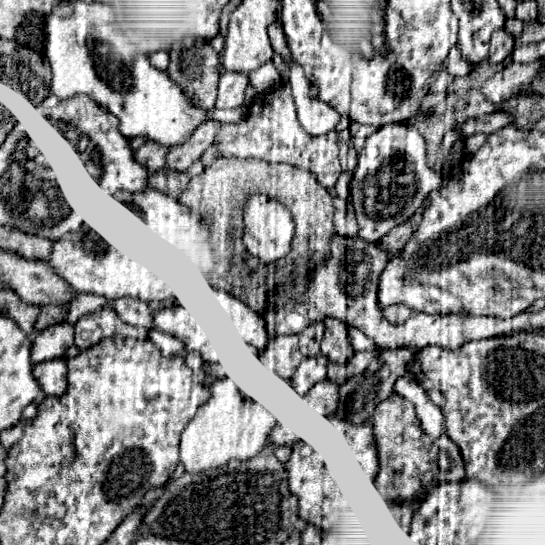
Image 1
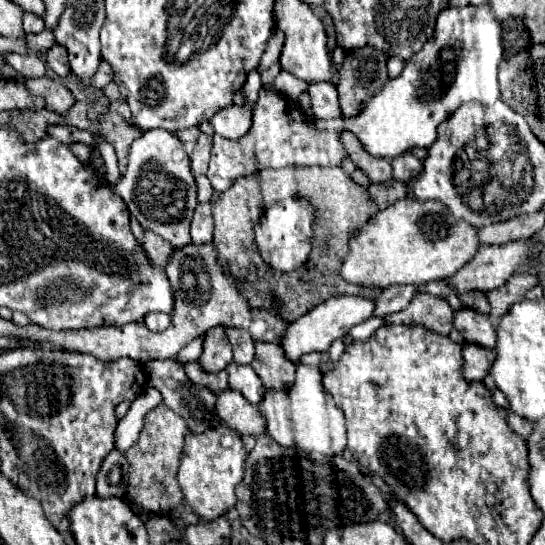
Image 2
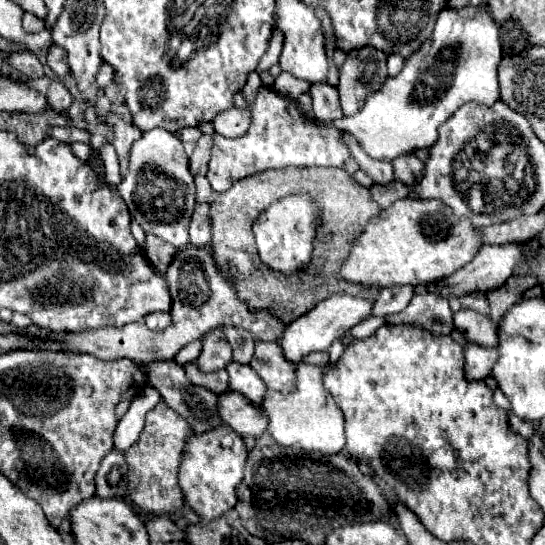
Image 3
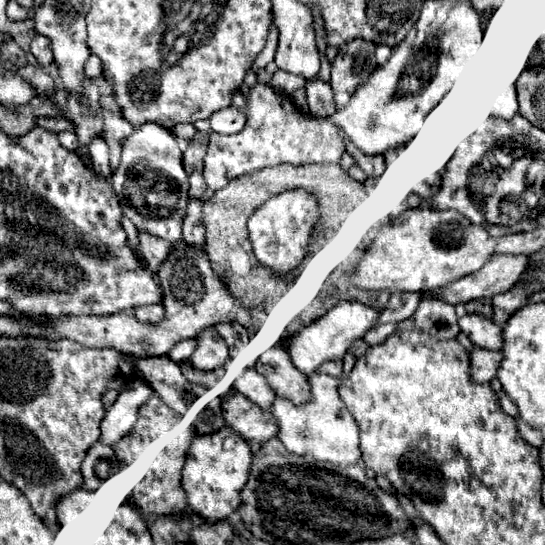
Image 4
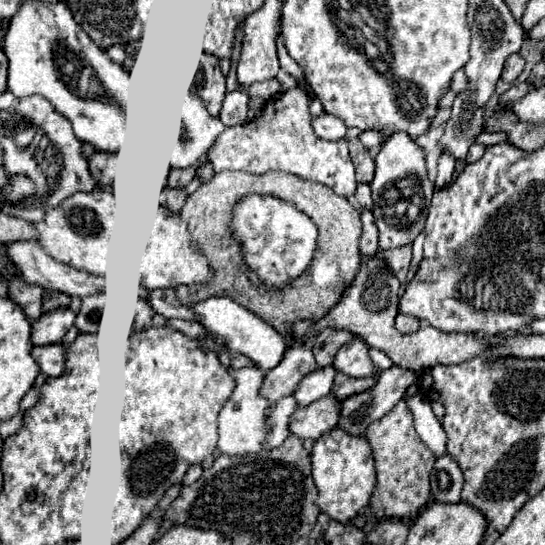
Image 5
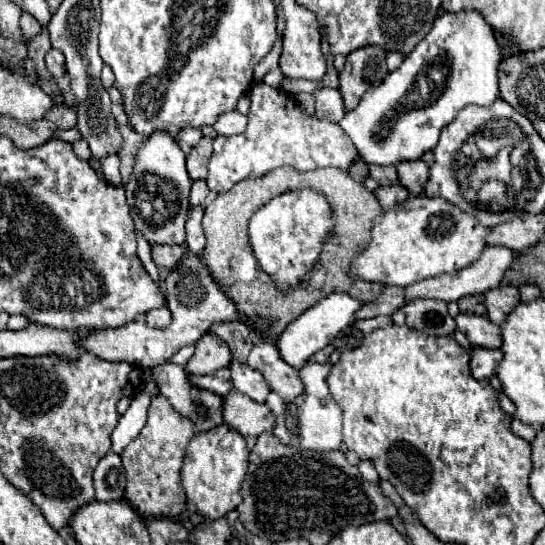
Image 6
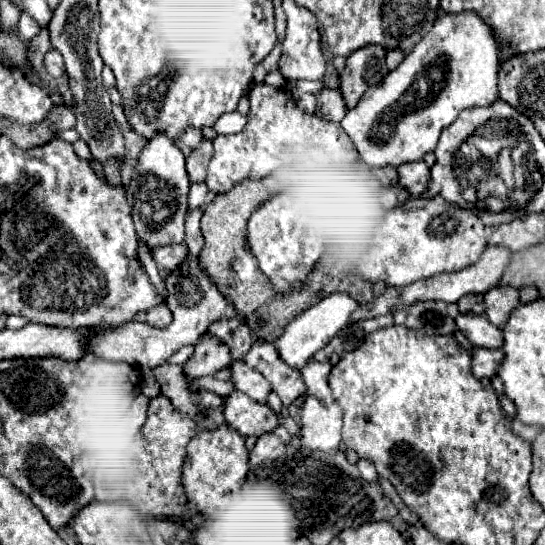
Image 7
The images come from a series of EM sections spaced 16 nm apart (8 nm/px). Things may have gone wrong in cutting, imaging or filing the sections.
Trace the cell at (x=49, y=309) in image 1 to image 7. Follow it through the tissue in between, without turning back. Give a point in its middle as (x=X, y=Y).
(x=474, y=304)

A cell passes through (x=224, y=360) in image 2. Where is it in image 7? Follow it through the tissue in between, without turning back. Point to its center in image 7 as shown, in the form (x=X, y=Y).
(x=210, y=354)

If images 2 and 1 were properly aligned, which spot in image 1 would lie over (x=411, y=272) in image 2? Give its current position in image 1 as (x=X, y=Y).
(x=118, y=285)

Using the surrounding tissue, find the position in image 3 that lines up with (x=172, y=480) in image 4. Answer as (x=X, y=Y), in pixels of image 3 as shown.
(x=170, y=478)

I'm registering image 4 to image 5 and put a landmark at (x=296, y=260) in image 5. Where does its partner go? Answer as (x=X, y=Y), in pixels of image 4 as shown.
(x=265, y=252)

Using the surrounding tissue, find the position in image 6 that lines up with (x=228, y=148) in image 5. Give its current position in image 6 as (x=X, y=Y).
(x=333, y=144)

